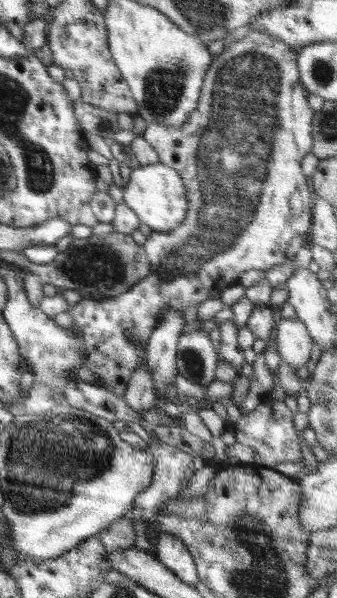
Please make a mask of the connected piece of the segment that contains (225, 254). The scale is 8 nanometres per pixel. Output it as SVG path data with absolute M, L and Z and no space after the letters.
M251 24L246 25L244 29L238 33L237 38L231 41L232 44L226 48L216 60L212 61L208 73L206 73L201 94L196 106L188 116L188 121L184 125L176 127L166 127L165 125L147 124L146 130L141 135L156 151L159 162L175 169L180 173L184 187L186 188L186 199L188 200L188 209L186 217L178 227L168 232L152 232L147 236L143 248L149 258L151 265L151 273L146 278L136 283L129 291L114 298L104 298L102 300L94 300L84 298L76 305L70 305L70 309L66 311L72 317L72 330L76 332L76 336L82 340L83 366L90 369L92 373L98 375L95 384L110 393L114 393L118 398L123 398L127 388L127 383L132 377L132 372L143 363L143 350L147 345L148 339L154 328L158 326L158 320L161 319L162 310L164 308L176 308L180 312L186 311L190 306L199 306L208 299L216 299L221 297L221 293L231 286L236 286L242 278L242 274L248 270L264 270L267 271L274 265L280 265L286 262L286 249L290 245L290 241L298 235L309 234L313 222L313 202L314 193L310 188L310 180L302 173L302 158L311 152L313 146L312 139L312 120L315 110L313 110L307 100L309 91L302 85L296 66L297 52L294 51L287 43L280 41L265 31L265 29L255 29Z

